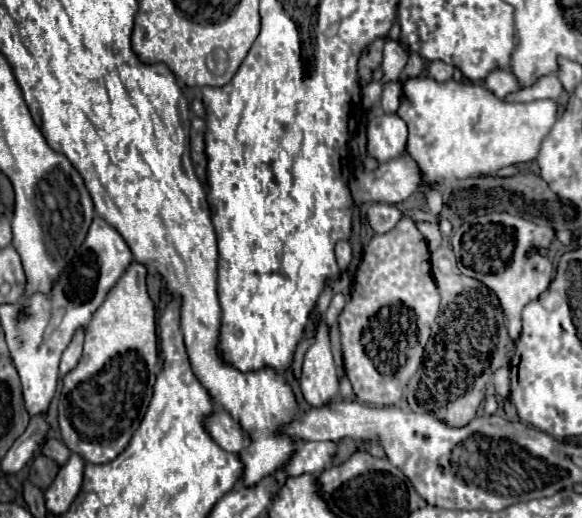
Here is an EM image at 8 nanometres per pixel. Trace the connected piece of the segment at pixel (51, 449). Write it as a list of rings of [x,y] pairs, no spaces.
[[[47,440],[43,444],[43,454],[49,456],[49,458],[53,458],[59,466],[63,466],[69,460],[71,450],[67,450],[67,446],[63,442],[59,442],[59,440]]]

